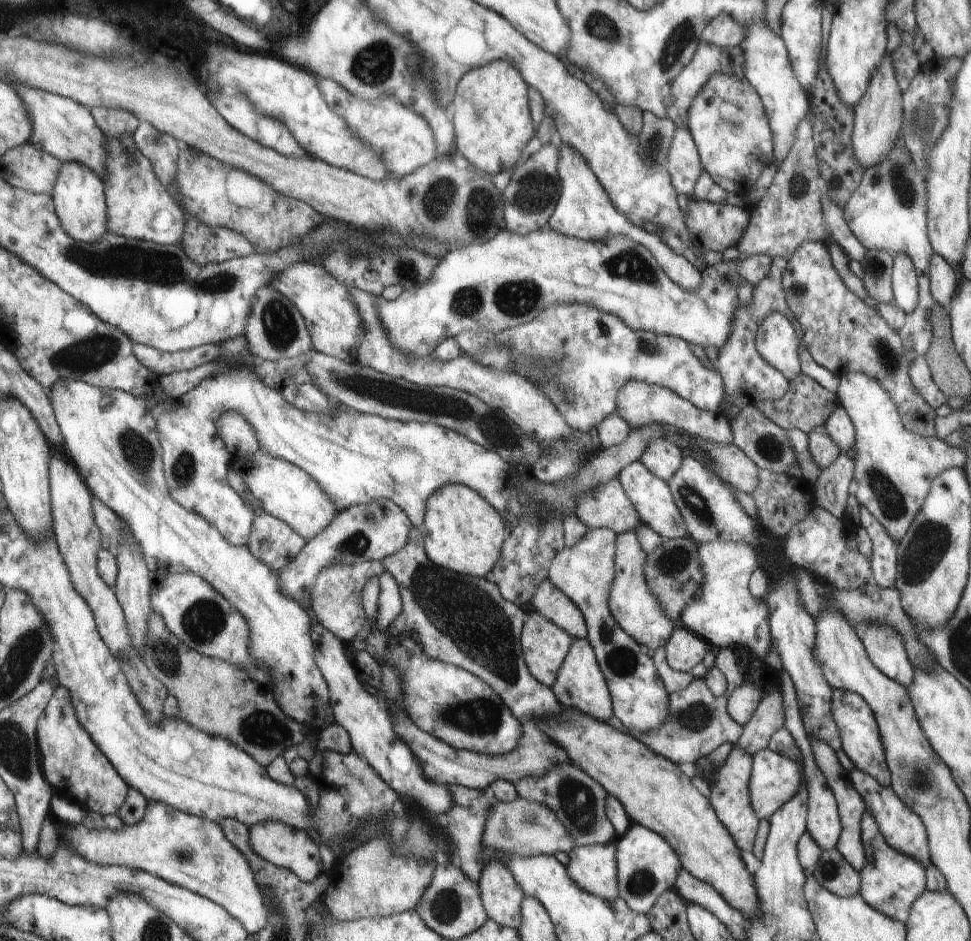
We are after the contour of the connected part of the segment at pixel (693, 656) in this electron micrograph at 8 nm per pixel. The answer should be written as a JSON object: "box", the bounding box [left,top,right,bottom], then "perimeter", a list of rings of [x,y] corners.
{"box":[665,626,713,672],"perimeter":[[[677,626],[677,630],[671,634],[671,638],[665,644],[667,666],[671,666],[675,672],[691,672],[693,666],[703,662],[709,650],[713,648],[705,640],[701,640],[697,634],[689,632],[687,628]]]}

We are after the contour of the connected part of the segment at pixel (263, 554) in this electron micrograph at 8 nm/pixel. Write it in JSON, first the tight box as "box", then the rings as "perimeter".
{"box":[249,514,311,572],"perimeter":[[[261,514],[253,526],[249,550],[275,572],[279,572],[285,570],[287,564],[295,562],[307,544],[311,544],[311,538],[295,532],[295,528],[291,528],[281,518]]]}

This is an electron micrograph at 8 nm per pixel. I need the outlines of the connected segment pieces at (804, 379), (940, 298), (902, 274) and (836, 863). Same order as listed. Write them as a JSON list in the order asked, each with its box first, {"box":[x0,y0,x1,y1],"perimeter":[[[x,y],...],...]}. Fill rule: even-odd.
[{"box":[755,372,841,434],"perimeter":[[[799,372],[799,374],[795,376],[795,380],[789,382],[789,390],[781,396],[781,400],[773,400],[773,402],[771,402],[771,400],[759,400],[759,402],[755,402],[755,406],[757,406],[773,424],[777,424],[779,428],[783,428],[783,430],[801,430],[803,434],[809,434],[815,426],[823,426],[825,420],[833,414],[833,410],[835,410],[837,406],[841,406],[841,404],[839,404],[837,394],[825,390],[825,388],[819,386],[813,378],[809,378],[809,376],[805,376],[803,372]]]},{"box":[929,254,955,306],"perimeter":[[[933,254],[931,256],[931,266],[929,266],[929,284],[931,284],[931,296],[937,304],[949,306],[953,296],[955,296],[955,266],[951,266],[943,256]]]},{"box":[889,254,919,314],"perimeter":[[[897,254],[889,258],[891,262],[891,282],[893,282],[893,306],[905,314],[913,312],[919,298],[919,272],[915,272],[915,262],[907,254]]]},{"box":[813,848,861,898],"perimeter":[[[835,848],[821,852],[813,878],[823,890],[827,890],[839,898],[859,894],[861,872],[855,872]]]}]

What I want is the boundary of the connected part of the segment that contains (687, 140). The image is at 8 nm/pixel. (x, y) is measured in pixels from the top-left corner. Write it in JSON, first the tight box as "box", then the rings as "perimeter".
{"box":[663,128,703,200],"perimeter":[[[677,128],[671,150],[667,154],[667,162],[663,166],[669,172],[675,192],[685,194],[691,200],[695,184],[703,174],[703,164],[689,130]]]}

